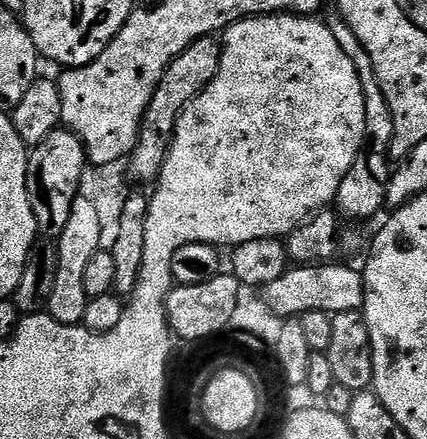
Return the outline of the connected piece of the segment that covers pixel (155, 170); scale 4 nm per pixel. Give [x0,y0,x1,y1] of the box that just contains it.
[128,36,221,183]

